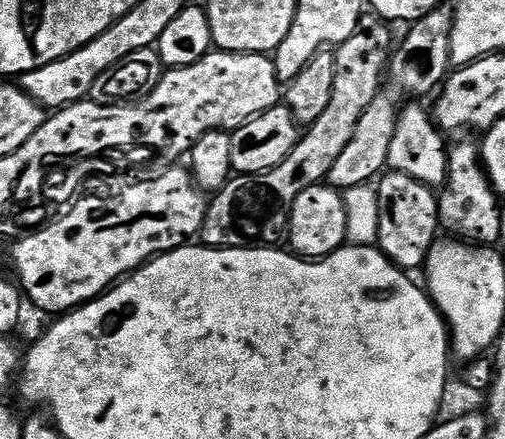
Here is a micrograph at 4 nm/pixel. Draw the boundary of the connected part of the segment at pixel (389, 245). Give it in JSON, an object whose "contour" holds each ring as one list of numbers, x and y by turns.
{"contour":[[392,171,386,172,376,186,379,195,379,248,406,271,424,266,433,242,439,237,437,206,439,197,428,185]]}

